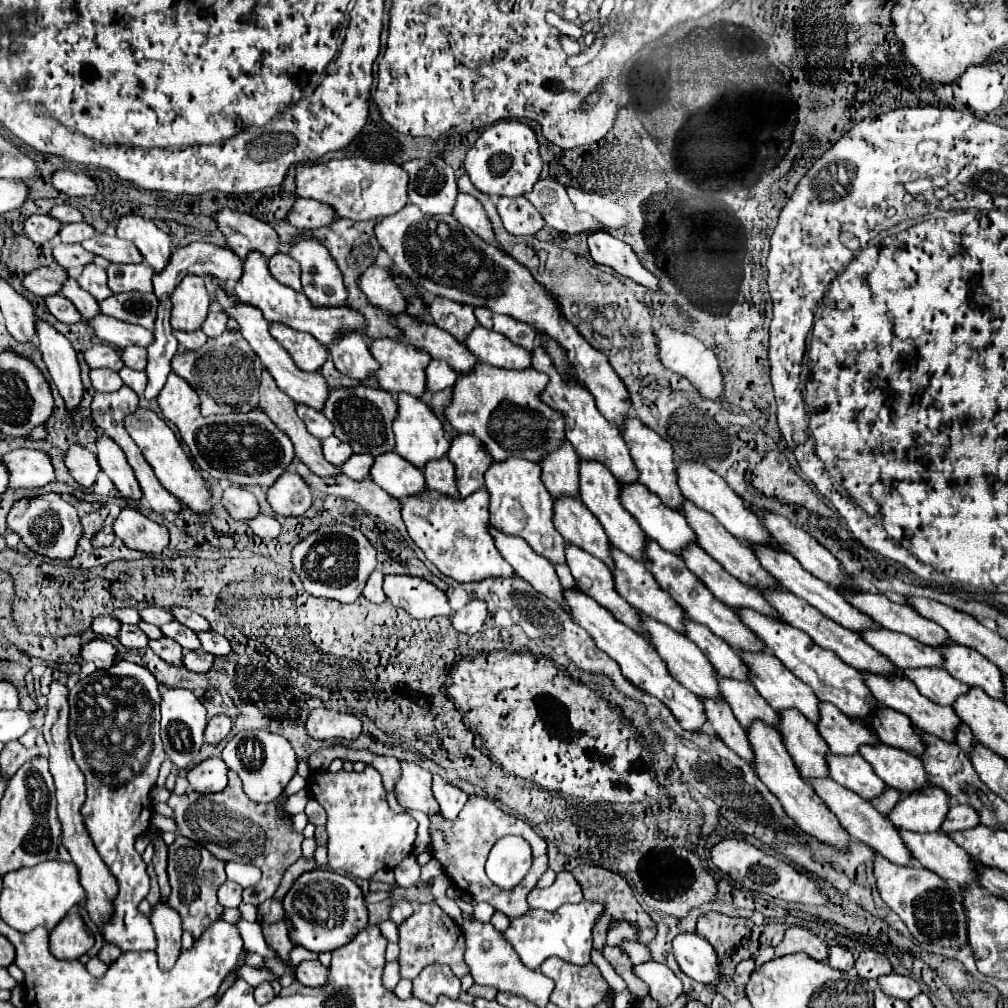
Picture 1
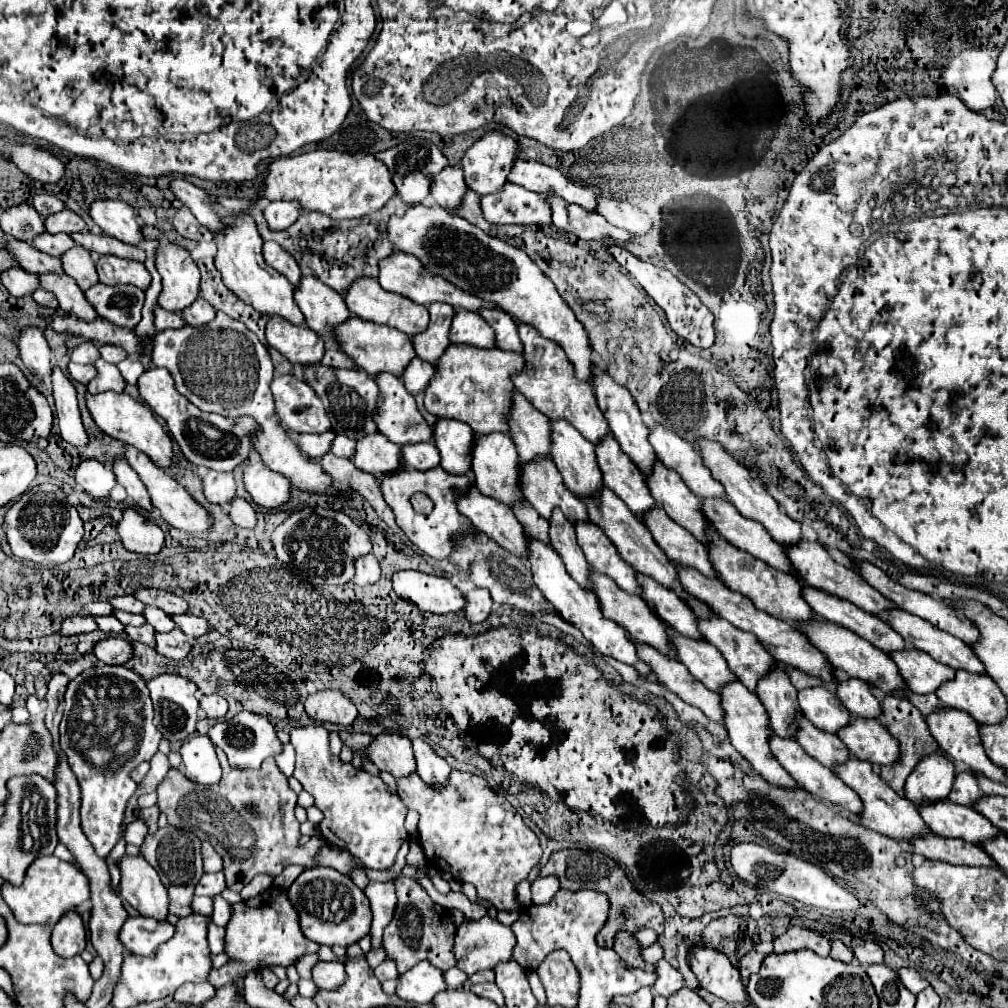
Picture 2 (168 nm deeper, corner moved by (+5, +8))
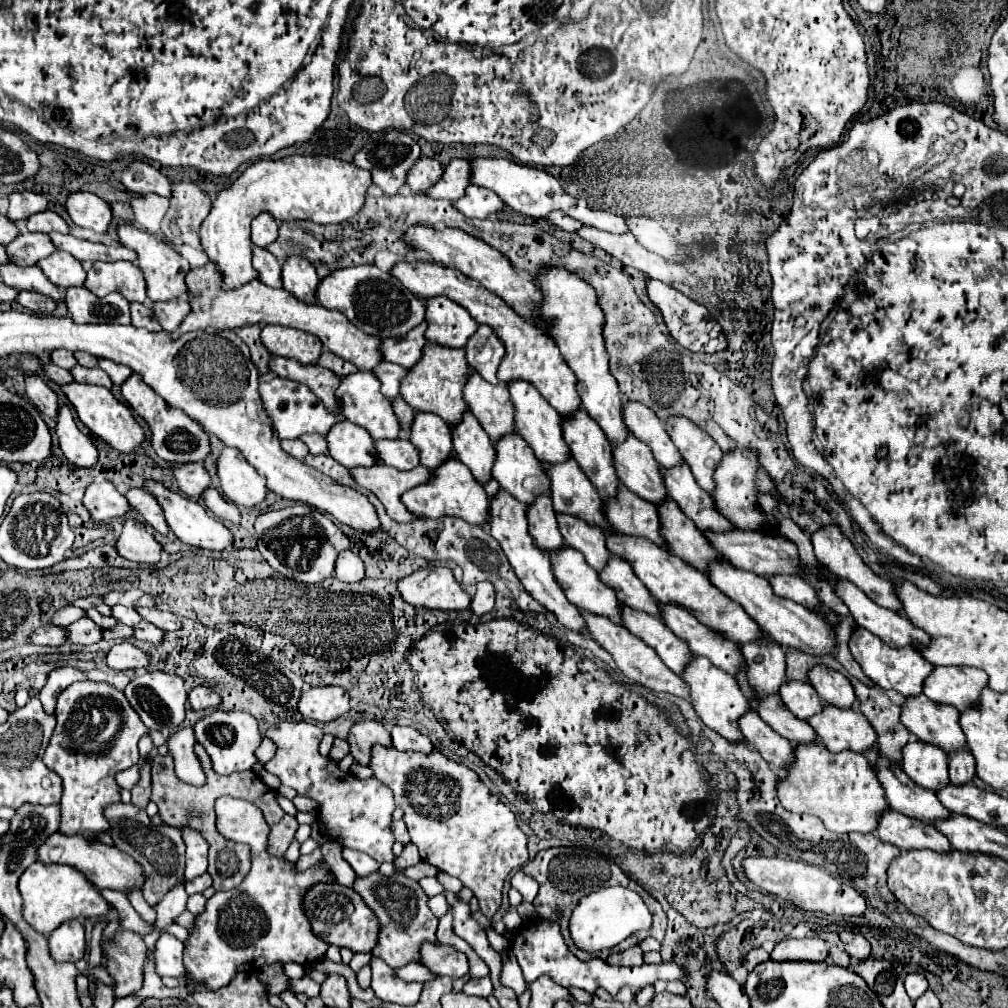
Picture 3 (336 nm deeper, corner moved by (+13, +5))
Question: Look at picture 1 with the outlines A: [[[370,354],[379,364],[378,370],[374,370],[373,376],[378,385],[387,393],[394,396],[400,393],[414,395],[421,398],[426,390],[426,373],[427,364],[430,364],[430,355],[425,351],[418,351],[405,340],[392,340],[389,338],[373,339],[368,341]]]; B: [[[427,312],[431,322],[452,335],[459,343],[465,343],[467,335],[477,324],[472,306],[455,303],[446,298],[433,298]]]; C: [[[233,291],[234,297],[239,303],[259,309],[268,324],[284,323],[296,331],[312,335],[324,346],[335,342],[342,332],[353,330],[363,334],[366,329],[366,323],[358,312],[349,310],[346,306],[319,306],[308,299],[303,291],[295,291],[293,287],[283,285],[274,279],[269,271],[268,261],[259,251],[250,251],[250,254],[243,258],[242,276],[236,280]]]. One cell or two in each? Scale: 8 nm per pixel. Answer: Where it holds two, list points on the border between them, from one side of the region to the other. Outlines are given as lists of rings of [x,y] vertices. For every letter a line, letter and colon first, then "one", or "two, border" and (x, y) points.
A: one
B: one
C: one

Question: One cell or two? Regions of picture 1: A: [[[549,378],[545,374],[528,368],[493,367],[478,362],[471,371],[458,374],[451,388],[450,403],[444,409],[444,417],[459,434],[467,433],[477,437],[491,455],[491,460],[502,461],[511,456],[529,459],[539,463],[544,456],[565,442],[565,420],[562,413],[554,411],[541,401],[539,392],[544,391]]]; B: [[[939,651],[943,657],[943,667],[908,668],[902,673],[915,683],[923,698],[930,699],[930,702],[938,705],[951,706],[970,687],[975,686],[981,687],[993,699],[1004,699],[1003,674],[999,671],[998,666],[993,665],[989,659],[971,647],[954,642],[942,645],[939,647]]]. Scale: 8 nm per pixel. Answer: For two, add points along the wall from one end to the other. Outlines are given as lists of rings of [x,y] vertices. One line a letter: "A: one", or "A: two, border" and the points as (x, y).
A: one
B: two, border (942, 667), (954, 677), (970, 686)

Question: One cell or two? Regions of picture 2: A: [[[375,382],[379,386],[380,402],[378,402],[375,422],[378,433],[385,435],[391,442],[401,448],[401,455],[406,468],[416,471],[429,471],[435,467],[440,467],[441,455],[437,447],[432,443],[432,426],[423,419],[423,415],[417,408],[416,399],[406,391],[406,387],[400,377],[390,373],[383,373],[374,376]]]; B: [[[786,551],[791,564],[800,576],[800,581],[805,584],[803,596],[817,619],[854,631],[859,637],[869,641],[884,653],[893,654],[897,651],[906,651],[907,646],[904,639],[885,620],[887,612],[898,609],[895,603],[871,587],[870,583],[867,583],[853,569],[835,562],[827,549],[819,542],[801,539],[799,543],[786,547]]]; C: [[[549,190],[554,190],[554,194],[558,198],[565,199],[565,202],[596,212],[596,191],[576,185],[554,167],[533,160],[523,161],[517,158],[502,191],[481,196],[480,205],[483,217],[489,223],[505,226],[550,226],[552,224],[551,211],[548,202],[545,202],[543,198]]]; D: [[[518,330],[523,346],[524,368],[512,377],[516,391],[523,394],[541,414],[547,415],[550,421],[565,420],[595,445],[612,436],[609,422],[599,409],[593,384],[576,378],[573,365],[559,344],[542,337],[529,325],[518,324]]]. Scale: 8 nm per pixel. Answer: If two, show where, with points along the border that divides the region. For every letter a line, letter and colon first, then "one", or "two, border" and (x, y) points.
A: two, border (431, 442), (416, 442), (400, 447)
B: two, border (805, 585), (811, 585), (841, 599), (853, 602), (874, 616), (884, 617)
C: two, border (508, 182), (510, 181), (526, 189), (533, 190), (542, 197)
D: one

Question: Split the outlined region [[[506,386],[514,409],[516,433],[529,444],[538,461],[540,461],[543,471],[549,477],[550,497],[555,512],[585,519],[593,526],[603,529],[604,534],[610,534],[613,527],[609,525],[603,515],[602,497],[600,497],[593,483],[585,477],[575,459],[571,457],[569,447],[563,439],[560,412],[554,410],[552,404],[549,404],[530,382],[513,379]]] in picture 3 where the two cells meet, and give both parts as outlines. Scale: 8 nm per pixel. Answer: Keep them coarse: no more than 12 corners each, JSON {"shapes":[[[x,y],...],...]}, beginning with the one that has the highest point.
{"shapes":[[[530,382],[506,386],[516,433],[538,461],[571,453],[560,412]],[[575,459],[540,461],[556,513],[608,535],[603,500]]]}

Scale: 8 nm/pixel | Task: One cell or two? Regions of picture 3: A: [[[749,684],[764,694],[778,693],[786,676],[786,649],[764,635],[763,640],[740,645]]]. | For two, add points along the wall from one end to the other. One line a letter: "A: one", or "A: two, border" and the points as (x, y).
A: one

